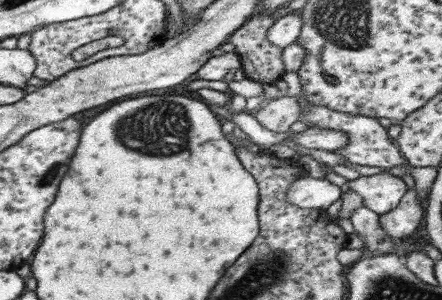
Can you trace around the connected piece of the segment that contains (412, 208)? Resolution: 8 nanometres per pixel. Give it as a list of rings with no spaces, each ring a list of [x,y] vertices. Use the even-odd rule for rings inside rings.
[[[414,187],[409,188],[394,209],[387,211],[385,215],[378,216],[379,227],[385,235],[397,237],[399,240],[415,231],[415,227],[419,225],[419,221],[424,216],[424,208],[425,199],[417,200]]]

